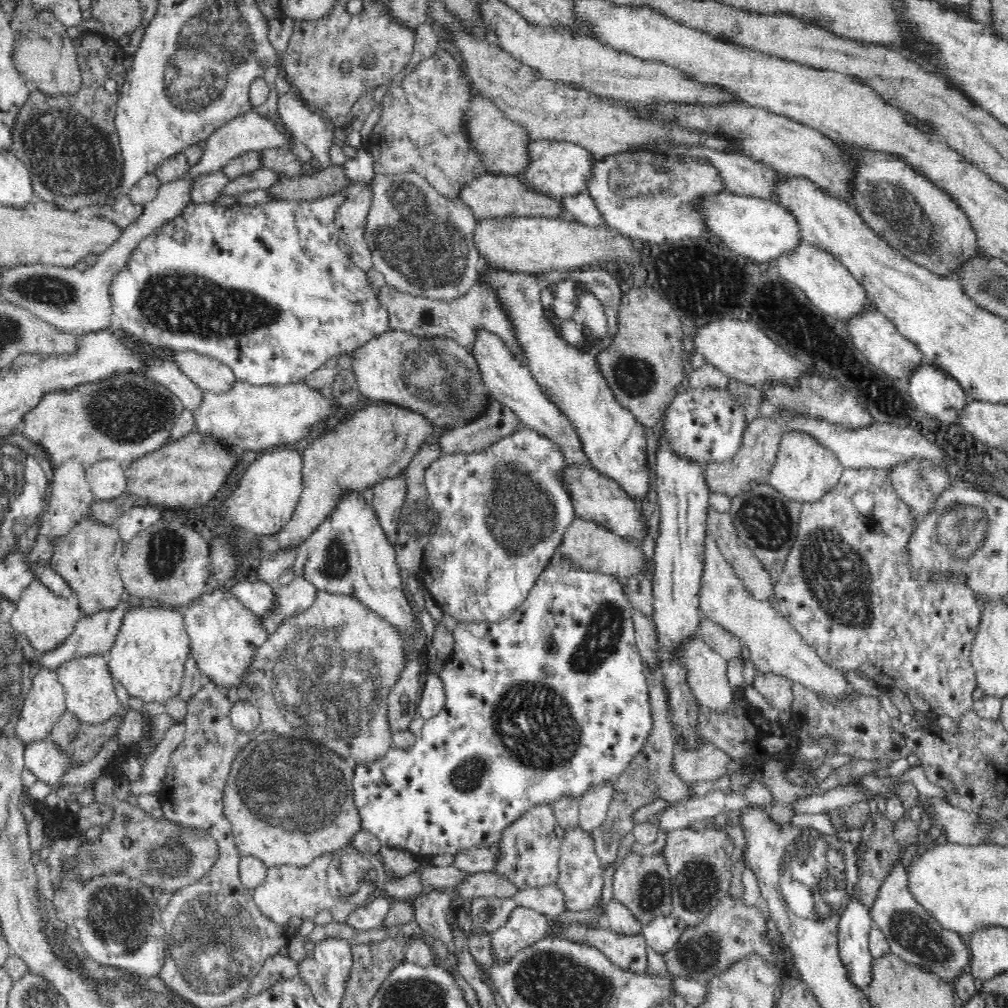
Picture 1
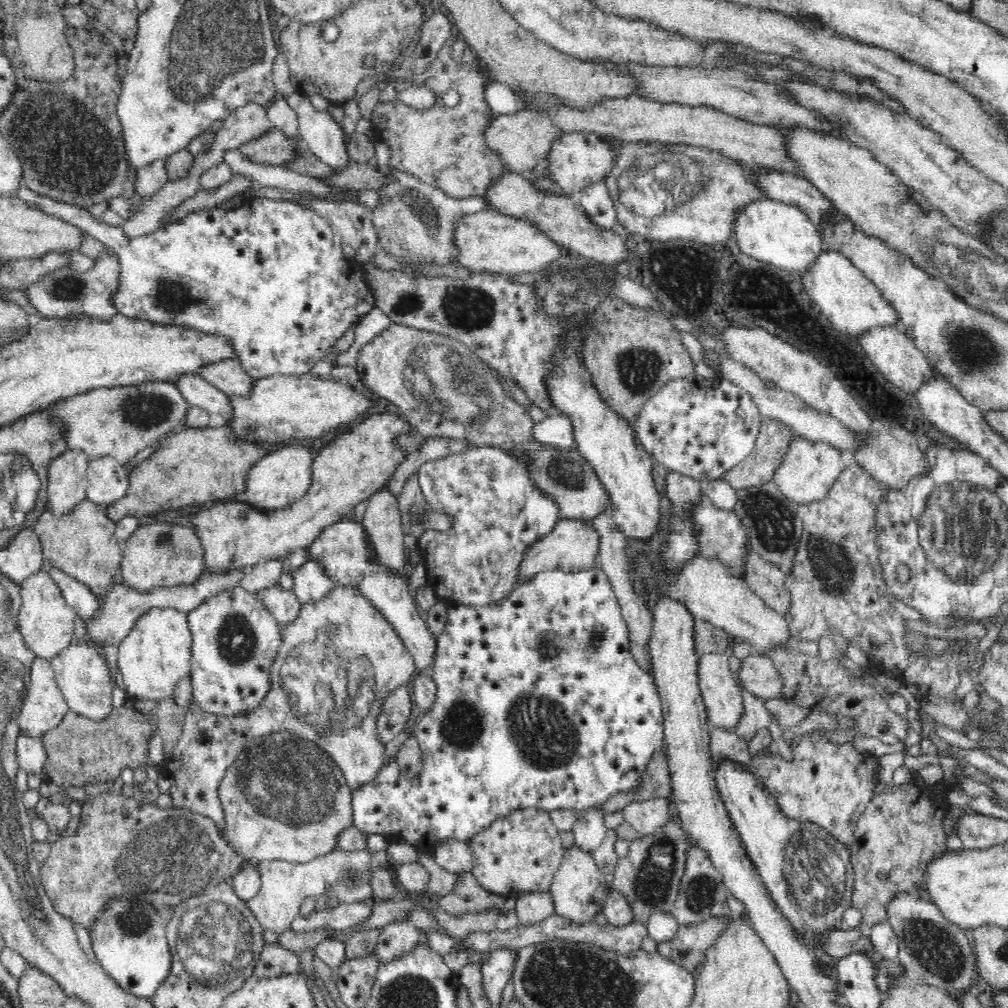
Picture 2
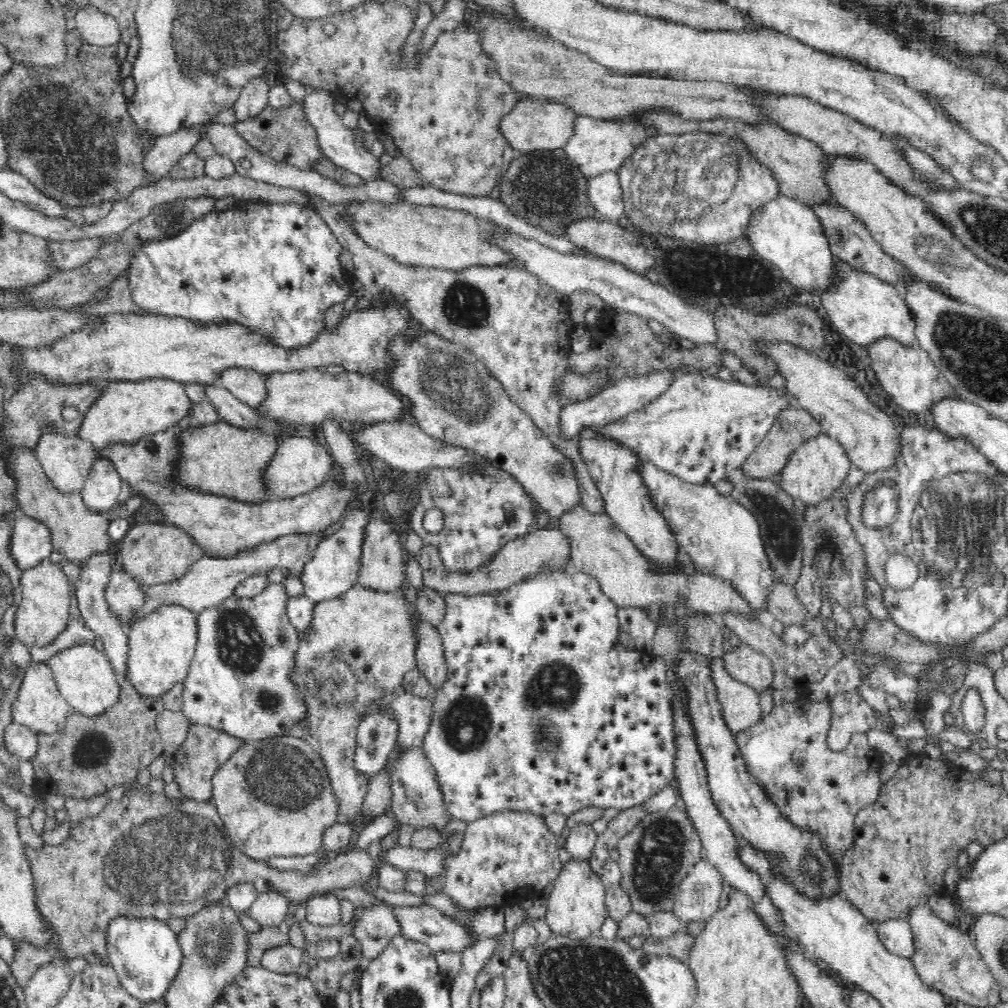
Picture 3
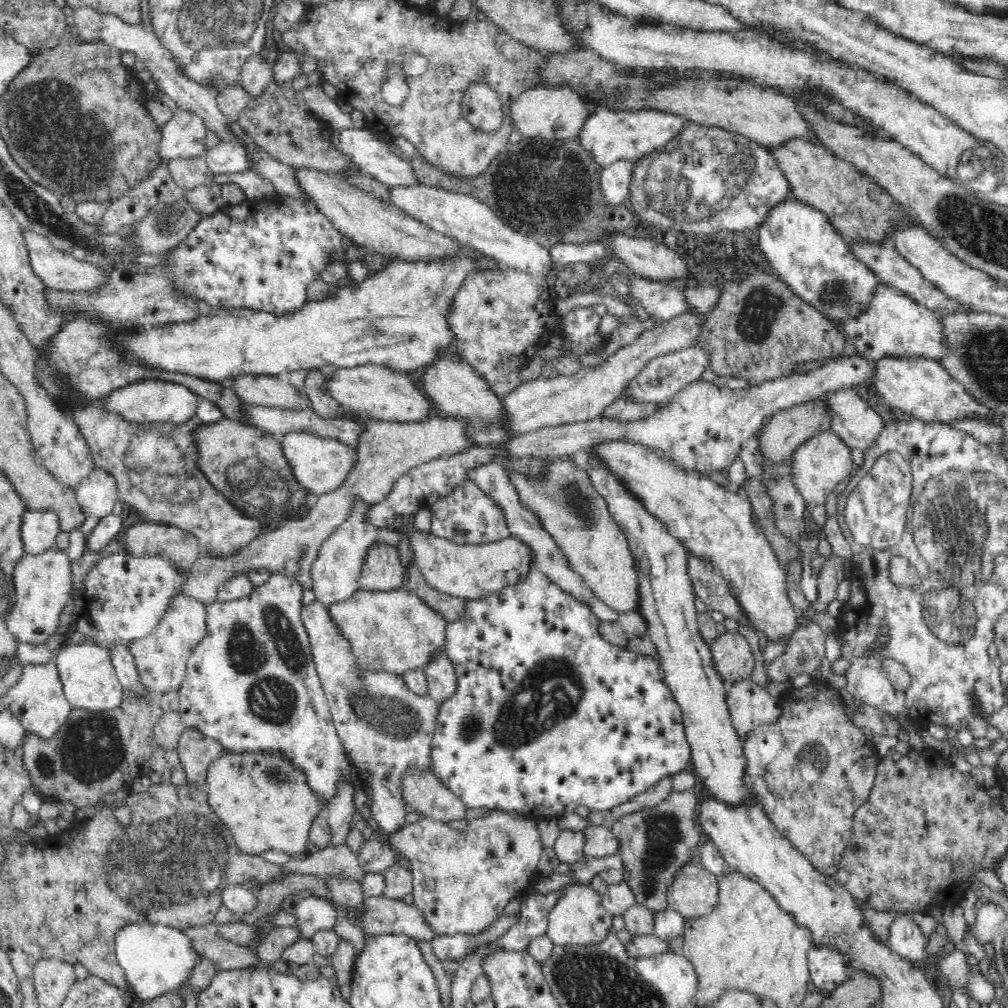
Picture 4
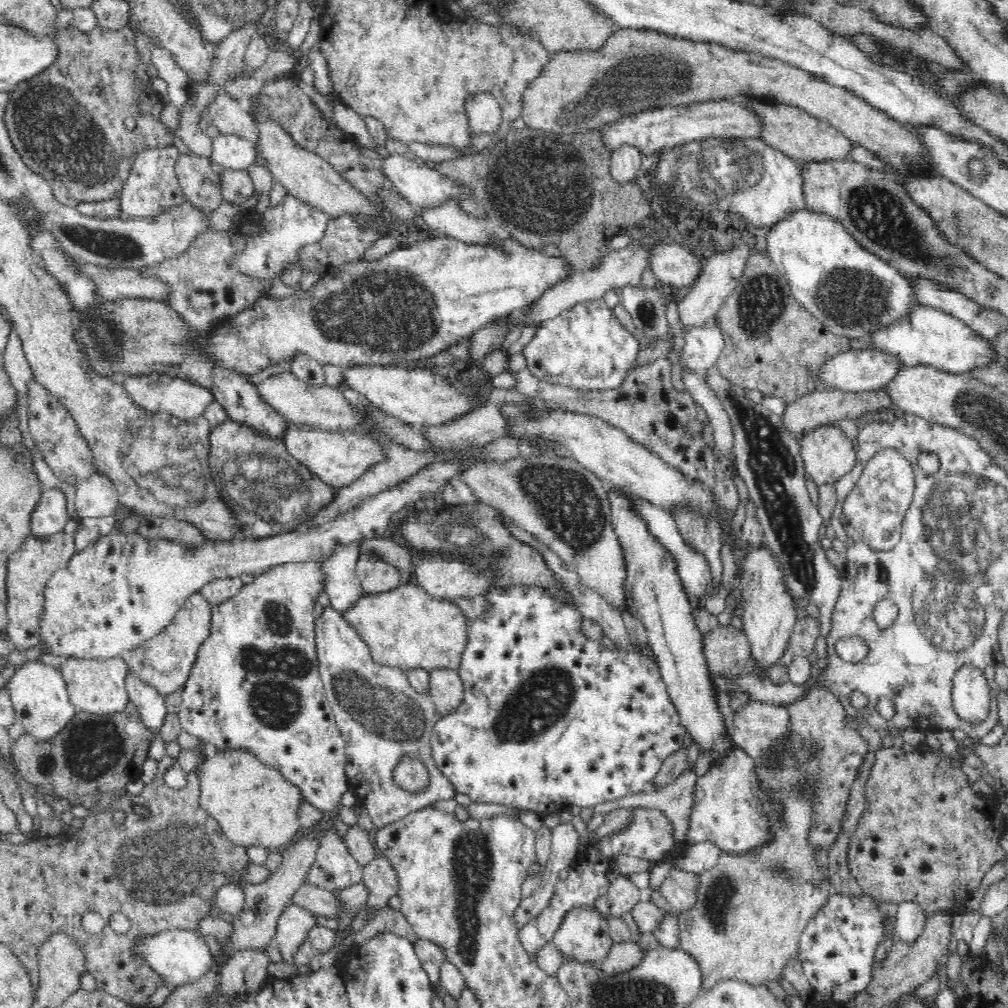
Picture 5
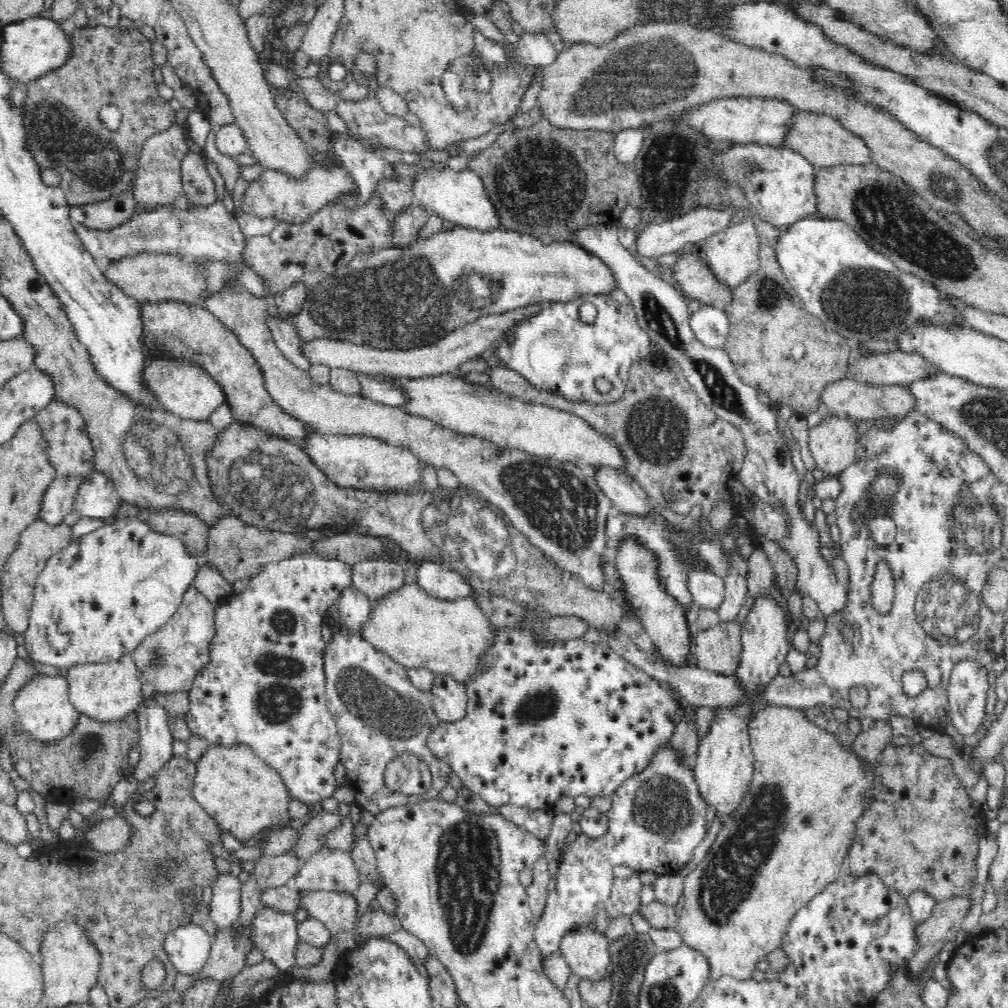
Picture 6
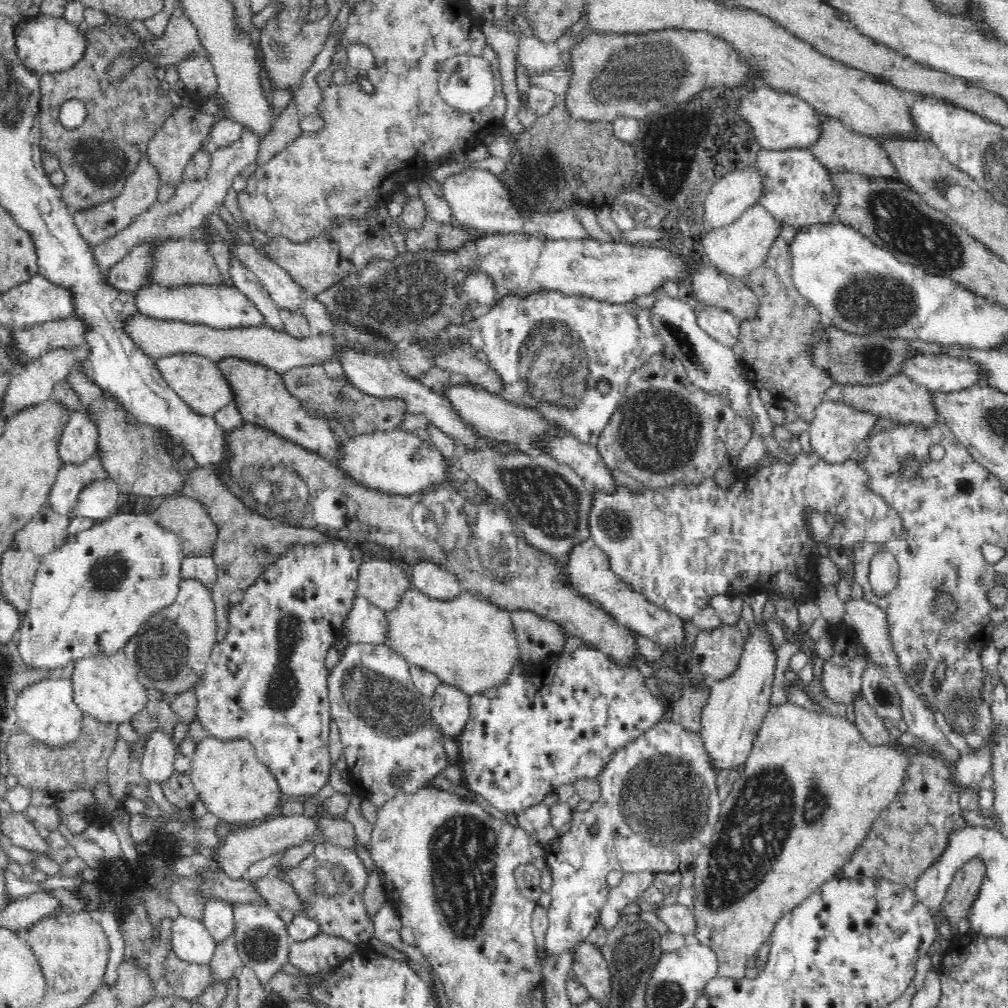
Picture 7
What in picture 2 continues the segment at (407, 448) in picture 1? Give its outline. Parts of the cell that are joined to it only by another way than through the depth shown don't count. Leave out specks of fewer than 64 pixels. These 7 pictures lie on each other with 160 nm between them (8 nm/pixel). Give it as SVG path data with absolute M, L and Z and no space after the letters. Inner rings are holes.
M396 410L372 414L364 417L350 432L338 435L336 439L316 454L312 464L312 484L306 495L284 508L260 509L242 499L213 501L188 514L195 535L200 539L205 558L205 568L214 573L222 573L231 568L244 567L269 560L282 560L296 549L305 549L322 534L326 527L338 524L353 513L355 506L365 502L385 487L387 480L393 475L396 467L406 459L405 452L397 449L393 438L401 432L409 431L410 424Z

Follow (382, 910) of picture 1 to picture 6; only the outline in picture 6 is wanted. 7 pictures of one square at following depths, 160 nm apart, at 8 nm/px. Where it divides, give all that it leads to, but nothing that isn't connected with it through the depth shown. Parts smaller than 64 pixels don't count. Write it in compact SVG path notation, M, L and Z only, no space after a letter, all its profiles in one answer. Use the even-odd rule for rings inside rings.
M260 907L252 917L247 938L251 950L258 950L283 974L290 972L296 964L295 950L300 940L293 913L282 913L270 907Z

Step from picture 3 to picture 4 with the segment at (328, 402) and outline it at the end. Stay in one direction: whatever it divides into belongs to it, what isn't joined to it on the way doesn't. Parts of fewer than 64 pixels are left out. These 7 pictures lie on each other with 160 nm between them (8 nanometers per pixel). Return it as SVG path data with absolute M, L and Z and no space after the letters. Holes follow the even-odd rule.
M365 364L354 368L336 369L334 376L328 380L328 389L332 397L338 401L340 409L345 417L350 418L354 424L359 426L357 432L358 462L350 470L346 482L333 492L316 496L307 505L307 511L298 519L281 523L272 531L264 531L258 534L245 547L240 549L230 558L211 558L205 554L192 564L190 578L182 586L182 594L192 595L206 605L215 601L215 594L218 587L234 575L249 574L259 569L270 570L275 573L280 571L290 577L296 577L306 588L312 588L312 577L310 570L316 560L320 545L332 534L340 524L348 520L352 514L352 508L356 502L372 504L374 501L382 500L394 486L395 480L414 468L429 460L442 455L453 455L462 452L474 445L474 439L468 433L468 421L464 417L448 416L438 414L430 418L432 412L432 401L424 393L420 386L420 379L412 378L408 372L396 371L390 367L380 364Z

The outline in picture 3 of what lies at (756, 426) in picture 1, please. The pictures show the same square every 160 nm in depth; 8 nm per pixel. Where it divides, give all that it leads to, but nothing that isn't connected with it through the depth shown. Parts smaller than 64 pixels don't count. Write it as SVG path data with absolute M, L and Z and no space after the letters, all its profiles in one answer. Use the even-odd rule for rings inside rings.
M800 406L782 410L782 414L776 418L776 423L763 439L762 445L756 447L748 455L739 473L750 478L772 478L781 472L787 460L800 444L804 444L806 440L813 439L822 432L820 421L810 411Z

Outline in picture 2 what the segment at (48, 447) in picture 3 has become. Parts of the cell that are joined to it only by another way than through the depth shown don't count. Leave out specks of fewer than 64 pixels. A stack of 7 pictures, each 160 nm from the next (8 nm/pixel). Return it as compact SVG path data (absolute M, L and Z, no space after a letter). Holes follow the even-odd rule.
M67 448L47 464L47 495L56 515L64 515L87 498L88 454Z

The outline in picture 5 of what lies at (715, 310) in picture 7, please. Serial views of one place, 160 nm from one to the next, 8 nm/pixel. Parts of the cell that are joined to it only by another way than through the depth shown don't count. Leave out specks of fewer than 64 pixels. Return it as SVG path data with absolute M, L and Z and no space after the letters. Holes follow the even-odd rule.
M716 316L708 319L704 324L701 325L690 325L684 328L684 355L683 360L680 361L680 374L681 366L686 365L688 369L692 369L694 373L703 374L710 365L717 363L720 354L725 348L724 335L722 334L722 329L720 329L720 323Z

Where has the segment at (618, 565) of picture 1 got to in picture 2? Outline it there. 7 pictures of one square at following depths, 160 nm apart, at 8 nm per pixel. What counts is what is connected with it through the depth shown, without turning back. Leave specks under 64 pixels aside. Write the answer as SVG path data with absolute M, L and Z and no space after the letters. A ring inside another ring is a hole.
M560 519L550 532L532 541L523 551L515 570L517 580L527 581L542 571L558 570L576 572L598 567L598 535L588 522L580 519Z

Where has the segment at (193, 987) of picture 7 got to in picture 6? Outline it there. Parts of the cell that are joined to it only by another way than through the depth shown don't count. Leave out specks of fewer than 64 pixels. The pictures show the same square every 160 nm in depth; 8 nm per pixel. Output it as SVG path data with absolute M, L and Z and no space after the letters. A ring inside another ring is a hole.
M233 927L220 930L214 934L213 943L206 964L200 968L200 972L190 974L177 973L174 989L182 993L189 990L198 980L217 980L225 983L230 981L246 965L246 954L251 950L251 944L247 937L235 940Z

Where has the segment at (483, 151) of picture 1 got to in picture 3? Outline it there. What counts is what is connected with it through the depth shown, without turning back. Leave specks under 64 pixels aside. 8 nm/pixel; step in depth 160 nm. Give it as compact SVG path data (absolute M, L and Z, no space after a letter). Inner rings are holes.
M530 97L528 101L512 109L502 122L500 131L506 137L507 144L516 149L516 153L536 149L552 150L564 148L574 130L577 120L576 111L566 103L556 103L546 97Z

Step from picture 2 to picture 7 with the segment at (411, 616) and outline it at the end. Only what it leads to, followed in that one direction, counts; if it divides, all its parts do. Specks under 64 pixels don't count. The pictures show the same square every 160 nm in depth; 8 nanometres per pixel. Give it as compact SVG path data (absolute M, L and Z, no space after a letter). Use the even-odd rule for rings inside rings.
M442 683L431 699L431 719L448 738L462 733L469 720L469 698L454 688Z

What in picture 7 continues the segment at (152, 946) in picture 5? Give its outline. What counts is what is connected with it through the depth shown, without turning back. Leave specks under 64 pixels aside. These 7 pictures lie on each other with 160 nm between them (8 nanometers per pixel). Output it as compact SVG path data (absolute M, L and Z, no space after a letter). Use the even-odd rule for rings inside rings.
M182 916L171 921L170 946L185 962L209 966L217 944L200 919Z

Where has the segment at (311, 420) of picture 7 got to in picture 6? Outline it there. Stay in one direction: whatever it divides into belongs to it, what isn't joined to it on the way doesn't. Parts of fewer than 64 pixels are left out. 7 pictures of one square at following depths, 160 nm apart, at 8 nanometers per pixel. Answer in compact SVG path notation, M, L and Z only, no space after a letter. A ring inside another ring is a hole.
M157 301L142 303L144 350L149 357L186 357L202 365L224 389L226 402L237 422L254 425L271 435L302 443L310 438L308 423L284 411L268 394L264 374L256 358L238 341L235 334L200 303Z

